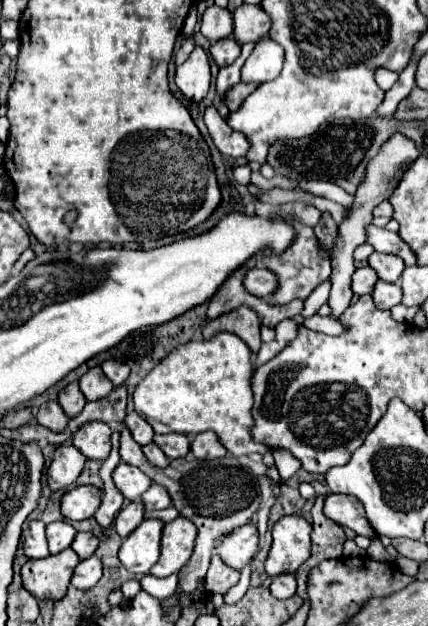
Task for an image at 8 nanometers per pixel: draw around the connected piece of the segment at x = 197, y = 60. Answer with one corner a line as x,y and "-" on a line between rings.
196,47
192,55
176,67
174,81
188,99
202,101
206,97
210,87
210,63
200,47

